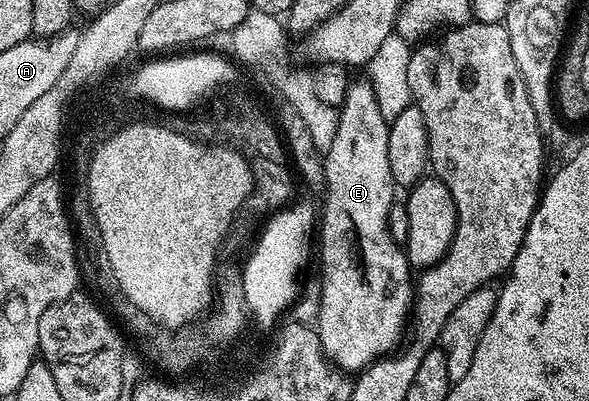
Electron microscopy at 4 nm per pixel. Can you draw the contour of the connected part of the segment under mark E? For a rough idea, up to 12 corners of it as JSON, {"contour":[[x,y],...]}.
{"contour":[[349,82],[323,156],[324,354],[359,373],[405,342],[388,232],[389,120]]}

